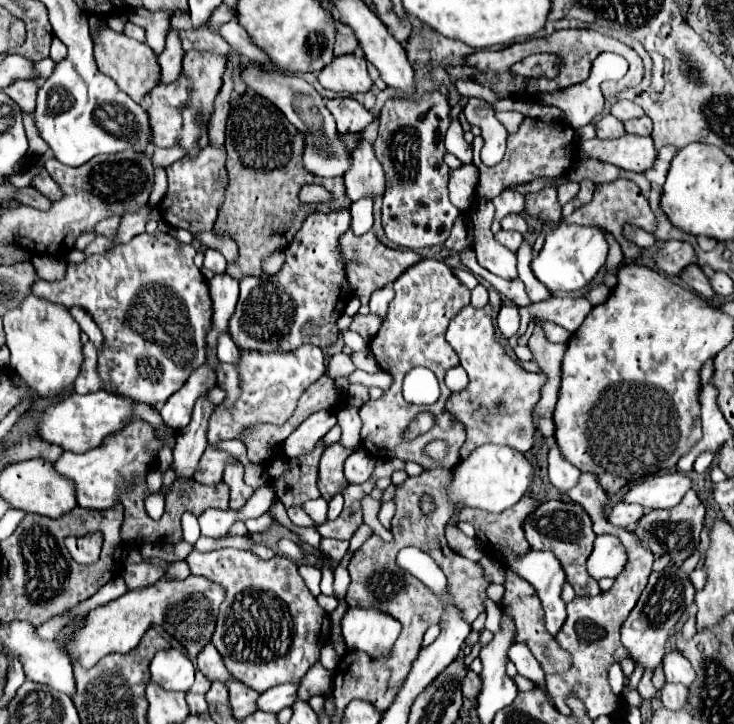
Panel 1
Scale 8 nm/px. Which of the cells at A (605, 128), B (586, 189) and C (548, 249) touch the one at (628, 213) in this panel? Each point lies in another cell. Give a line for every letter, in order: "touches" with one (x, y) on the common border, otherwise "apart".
A: apart
B: touches (584, 204)
C: touches (583, 225)

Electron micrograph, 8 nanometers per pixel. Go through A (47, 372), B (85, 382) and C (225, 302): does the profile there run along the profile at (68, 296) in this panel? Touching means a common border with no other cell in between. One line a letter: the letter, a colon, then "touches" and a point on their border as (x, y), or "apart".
A: touches (49, 301)
B: touches (96, 370)
C: touches (211, 312)

